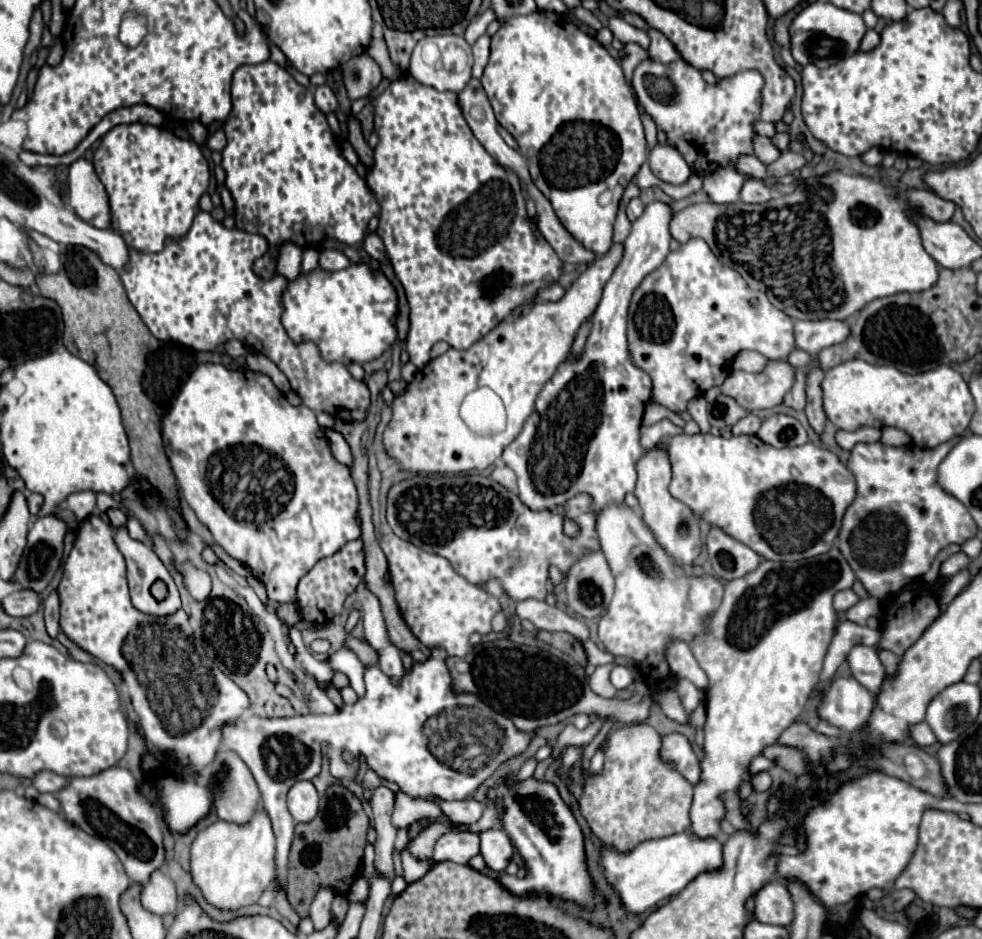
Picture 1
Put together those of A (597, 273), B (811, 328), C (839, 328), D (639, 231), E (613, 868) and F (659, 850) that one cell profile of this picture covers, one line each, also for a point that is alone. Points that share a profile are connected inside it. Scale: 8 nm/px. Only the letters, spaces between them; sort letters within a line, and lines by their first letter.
A
B C
D
E F

